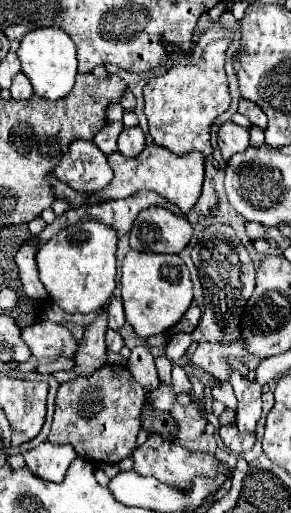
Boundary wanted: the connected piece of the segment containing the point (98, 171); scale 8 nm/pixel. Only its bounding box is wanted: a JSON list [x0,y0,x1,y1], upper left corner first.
[55,140,113,192]

